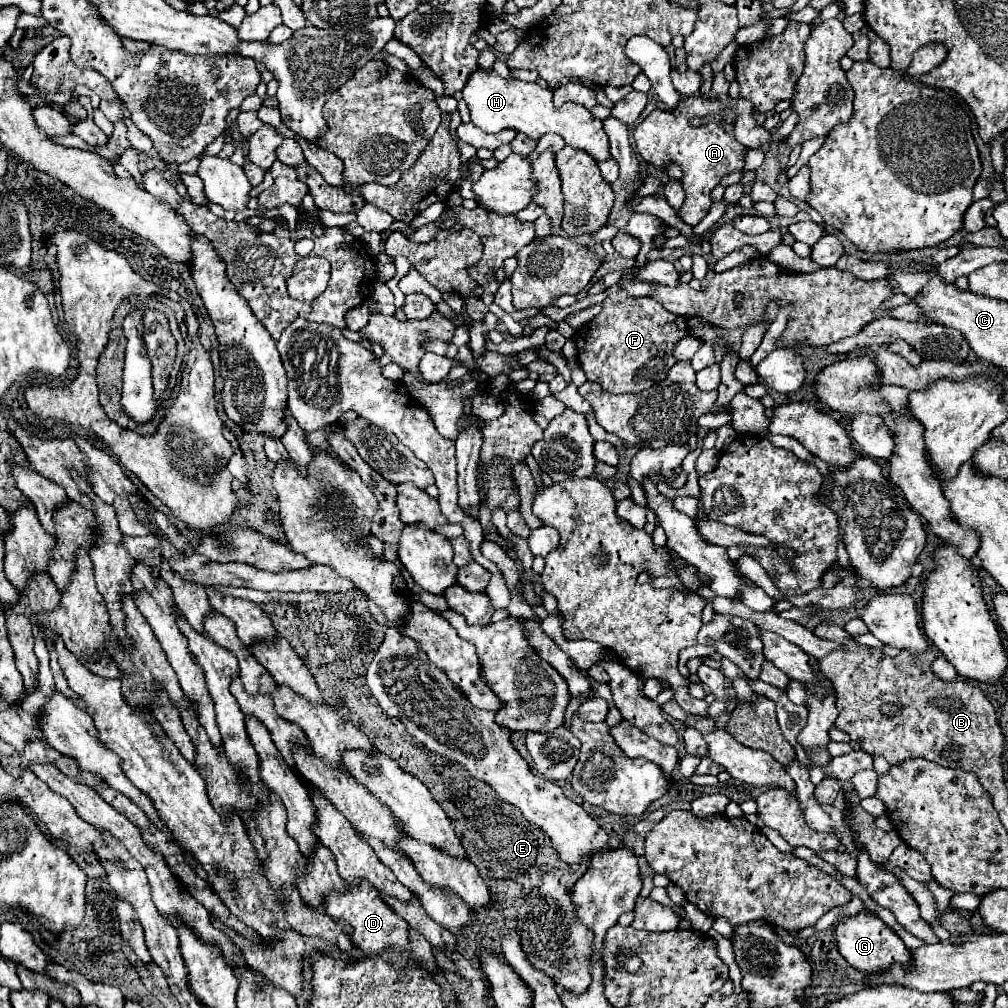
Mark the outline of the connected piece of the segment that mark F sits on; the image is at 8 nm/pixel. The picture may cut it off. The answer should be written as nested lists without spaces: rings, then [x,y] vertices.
[[[622,292],[610,294],[604,304],[602,312],[592,318],[586,326],[574,332],[574,344],[576,344],[576,360],[586,372],[586,378],[590,382],[598,382],[606,392],[610,394],[624,394],[624,392],[642,392],[650,388],[654,382],[660,382],[668,376],[668,370],[674,366],[674,346],[682,336],[688,334],[688,322],[684,316],[674,316],[662,308],[654,298],[638,298],[638,296],[626,296]]]

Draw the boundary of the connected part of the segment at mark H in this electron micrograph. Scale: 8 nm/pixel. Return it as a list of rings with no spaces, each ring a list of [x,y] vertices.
[[[478,68],[478,72],[474,72],[470,80],[466,80],[462,88],[462,98],[470,108],[472,122],[484,132],[500,132],[504,128],[514,128],[534,140],[542,138],[546,132],[556,132],[566,140],[568,146],[590,152],[590,156],[594,156],[594,160],[598,162],[610,158],[608,136],[604,134],[602,120],[596,120],[590,110],[578,104],[564,104],[556,108],[552,104],[552,90],[542,88],[536,82],[522,82],[516,78],[506,80],[494,70]]]

